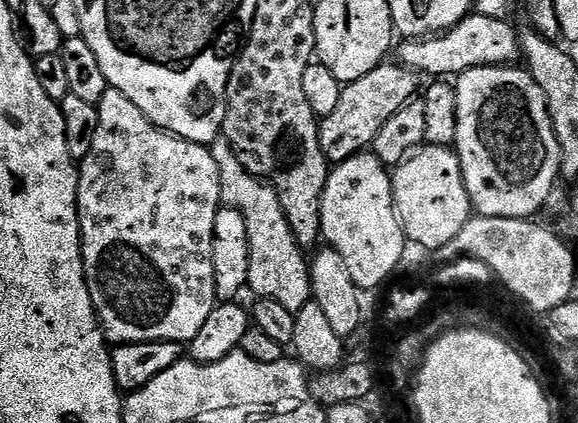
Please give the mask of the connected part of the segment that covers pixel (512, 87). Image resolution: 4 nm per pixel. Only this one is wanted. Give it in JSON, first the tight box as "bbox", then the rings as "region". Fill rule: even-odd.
{"bbox":[453,66,562,220],"region":[[[522,66],[473,68],[457,77],[456,118],[453,147],[462,163],[473,211],[479,216],[513,220],[537,217],[562,171],[544,90]]]}

